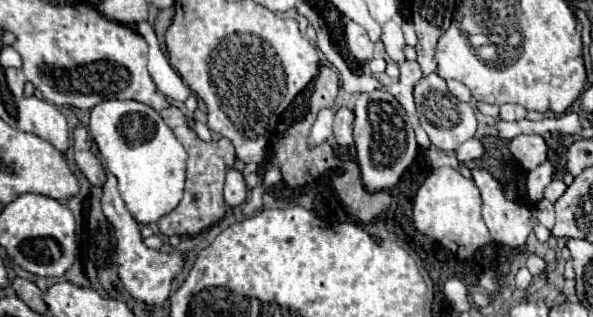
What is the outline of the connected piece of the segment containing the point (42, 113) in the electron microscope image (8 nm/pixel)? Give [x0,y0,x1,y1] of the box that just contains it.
[18,96,68,156]

